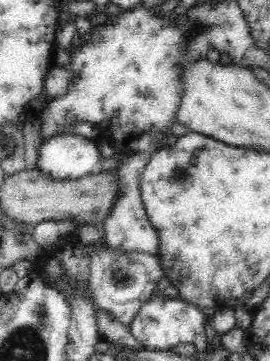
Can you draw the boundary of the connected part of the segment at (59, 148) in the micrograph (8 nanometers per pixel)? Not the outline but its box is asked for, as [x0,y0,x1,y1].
[36,135,101,178]

